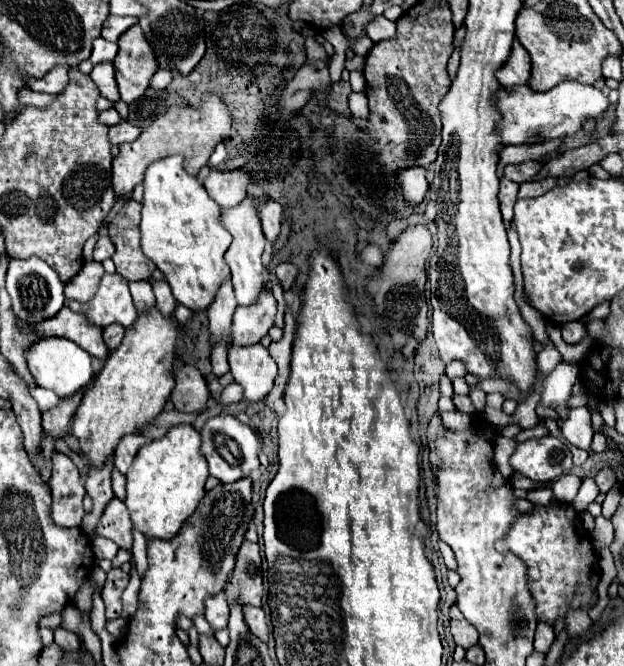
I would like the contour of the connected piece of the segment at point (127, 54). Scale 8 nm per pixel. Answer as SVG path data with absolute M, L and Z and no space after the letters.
M138 24L118 38L118 56L114 58L114 66L120 98L124 102L138 100L158 70L154 50L146 44L146 36L142 36L142 28L138 28Z

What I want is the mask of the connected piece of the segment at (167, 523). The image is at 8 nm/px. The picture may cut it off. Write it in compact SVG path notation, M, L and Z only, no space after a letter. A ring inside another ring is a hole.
M174 426L164 438L142 446L126 474L128 482L124 504L134 528L146 538L174 538L184 520L194 514L198 502L204 498L206 478L208 464L200 454L200 432L192 426Z

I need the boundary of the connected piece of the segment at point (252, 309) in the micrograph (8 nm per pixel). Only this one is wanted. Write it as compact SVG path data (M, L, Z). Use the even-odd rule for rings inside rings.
M268 290L262 292L258 304L238 306L232 324L232 336L234 336L232 344L240 346L258 344L274 326L274 316L276 316L276 300Z

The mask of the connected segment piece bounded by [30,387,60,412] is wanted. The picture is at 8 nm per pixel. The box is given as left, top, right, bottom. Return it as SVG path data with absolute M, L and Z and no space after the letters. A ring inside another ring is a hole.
M40 387L34 388L30 394L32 394L32 398L38 402L38 406L40 406L42 412L48 410L48 408L52 408L52 406L56 406L58 400L60 400L54 392L50 392L50 390L42 390Z

